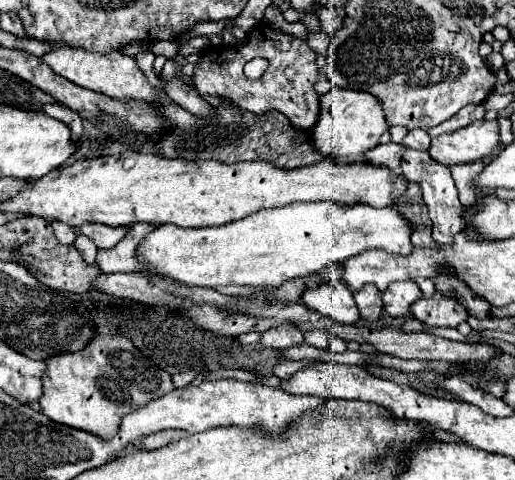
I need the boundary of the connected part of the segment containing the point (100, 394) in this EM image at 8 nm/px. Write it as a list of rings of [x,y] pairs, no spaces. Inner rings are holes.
[[[95,333],[95,337],[85,345],[85,349],[75,353],[51,355],[45,359],[45,365],[47,367],[41,377],[43,395],[39,397],[41,413],[47,415],[51,421],[57,421],[75,429],[87,429],[91,433],[99,433],[101,437],[113,437],[117,433],[123,413],[129,413],[131,409],[139,409],[139,405],[145,405],[147,401],[151,401],[151,397],[161,397],[163,393],[169,393],[173,389],[171,375],[155,367],[151,360],[131,343],[129,337],[119,333],[115,335]]]

